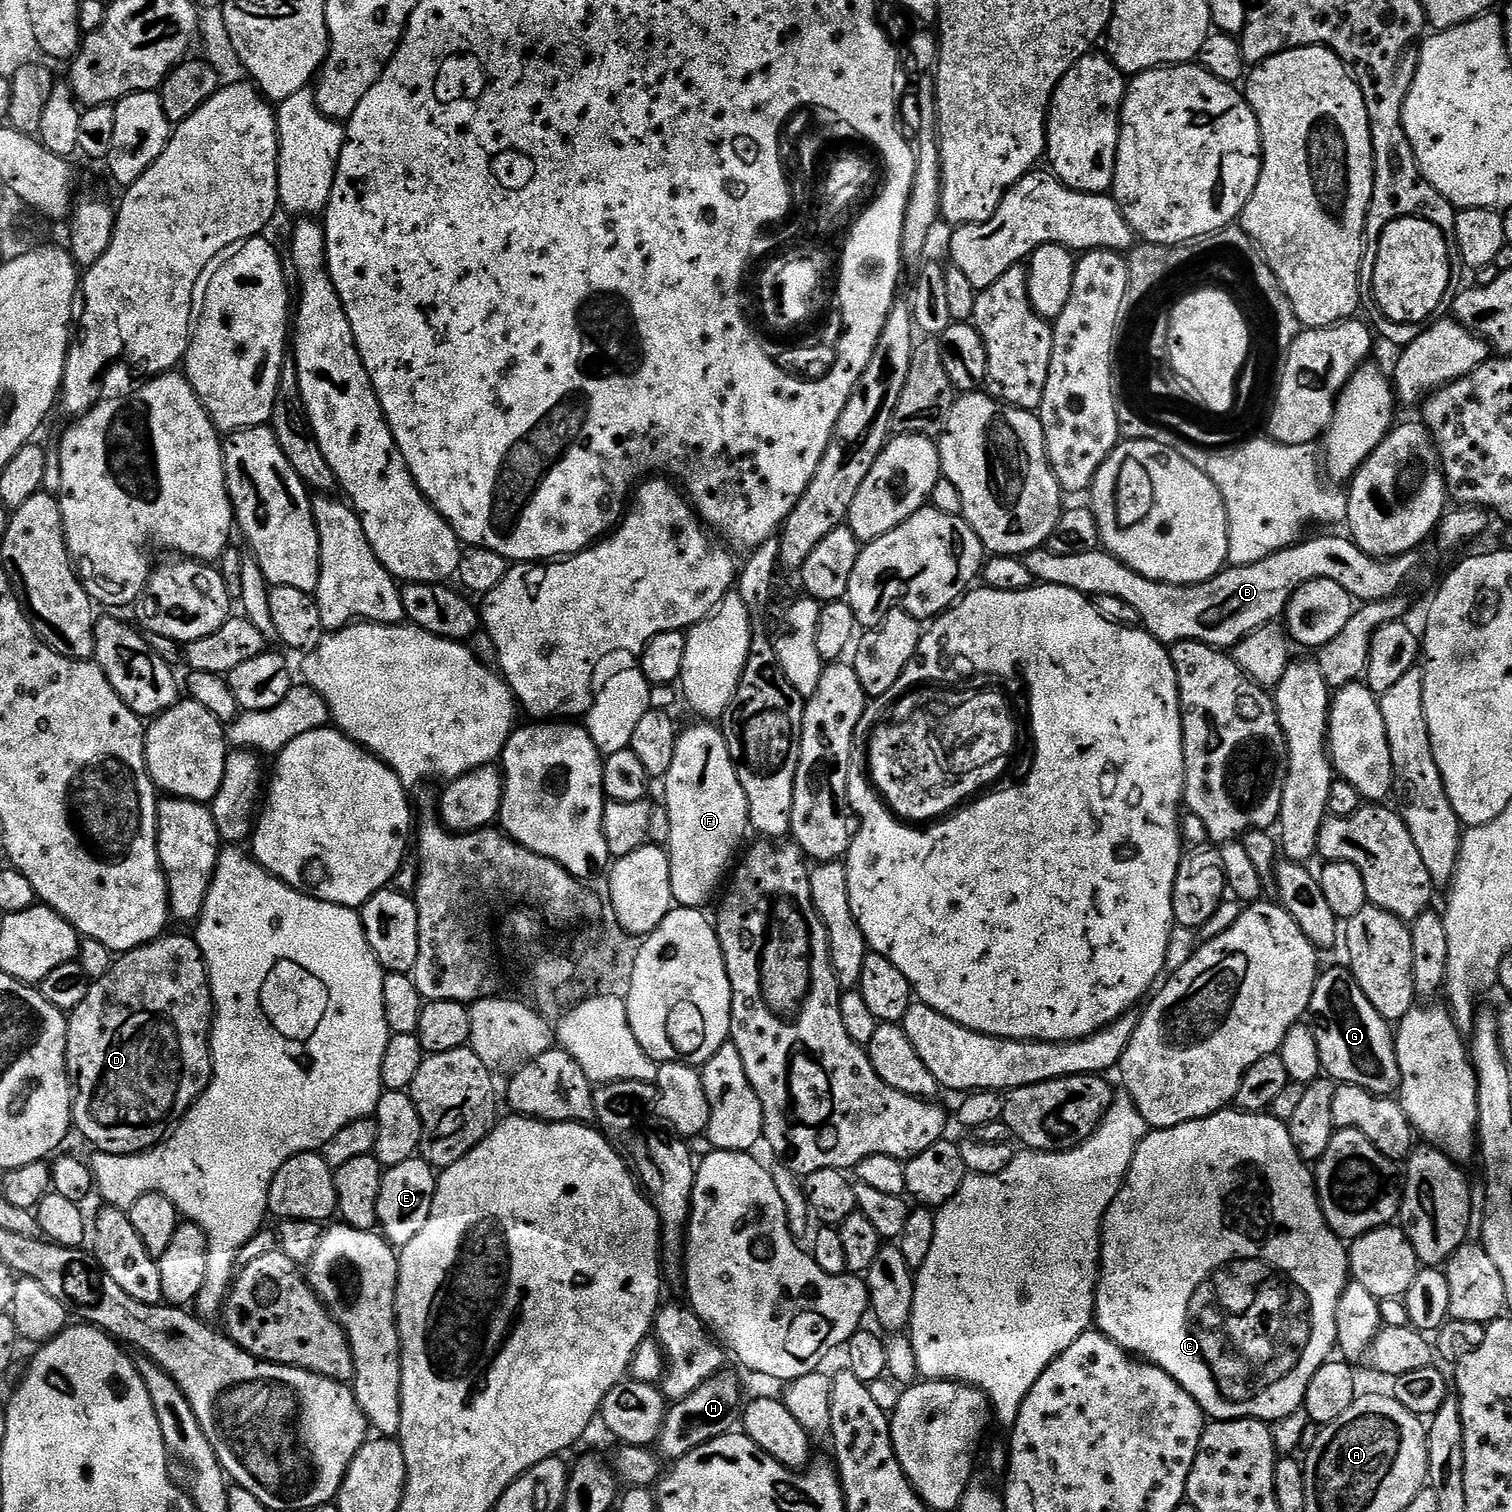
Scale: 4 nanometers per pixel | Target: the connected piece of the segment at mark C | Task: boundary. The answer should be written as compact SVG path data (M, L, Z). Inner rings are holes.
M1225 1110L1216 1112L1212 1116L1207 1116L1201 1120L1191 1120L1185 1124L1179 1124L1173 1128L1157 1128L1149 1131L1147 1138L1136 1147L1134 1158L1130 1162L1128 1176L1120 1188L1120 1193L1110 1202L1110 1206L1104 1215L1104 1229L1100 1231L1100 1281L1096 1283L1096 1314L1094 1317L1095 1327L1106 1338L1114 1341L1118 1347L1125 1348L1133 1356L1158 1366L1198 1402L1198 1406L1204 1411L1205 1417L1213 1421L1222 1420L1262 1420L1265 1422L1277 1422L1286 1419L1288 1415L1295 1411L1303 1409L1306 1390L1310 1386L1310 1378L1318 1374L1320 1367L1328 1363L1336 1348L1336 1315L1338 1314L1338 1298L1342 1298L1344 1289L1350 1283L1350 1269L1348 1266L1348 1248L1345 1241L1333 1232L1332 1228L1326 1222L1326 1218L1320 1209L1320 1197L1316 1195L1316 1181L1311 1167L1300 1157L1294 1142L1290 1138L1290 1130L1287 1123L1283 1120L1277 1120L1271 1114L1257 1114L1243 1110Z

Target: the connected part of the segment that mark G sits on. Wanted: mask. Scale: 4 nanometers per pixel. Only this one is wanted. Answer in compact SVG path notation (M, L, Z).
M1347 967L1332 968L1329 972L1321 971L1317 975L1307 1015L1318 1042L1321 1069L1333 1081L1353 1084L1375 1096L1391 1097L1399 1089L1400 1067L1393 1029L1389 1021L1378 1014L1366 994L1362 994Z

